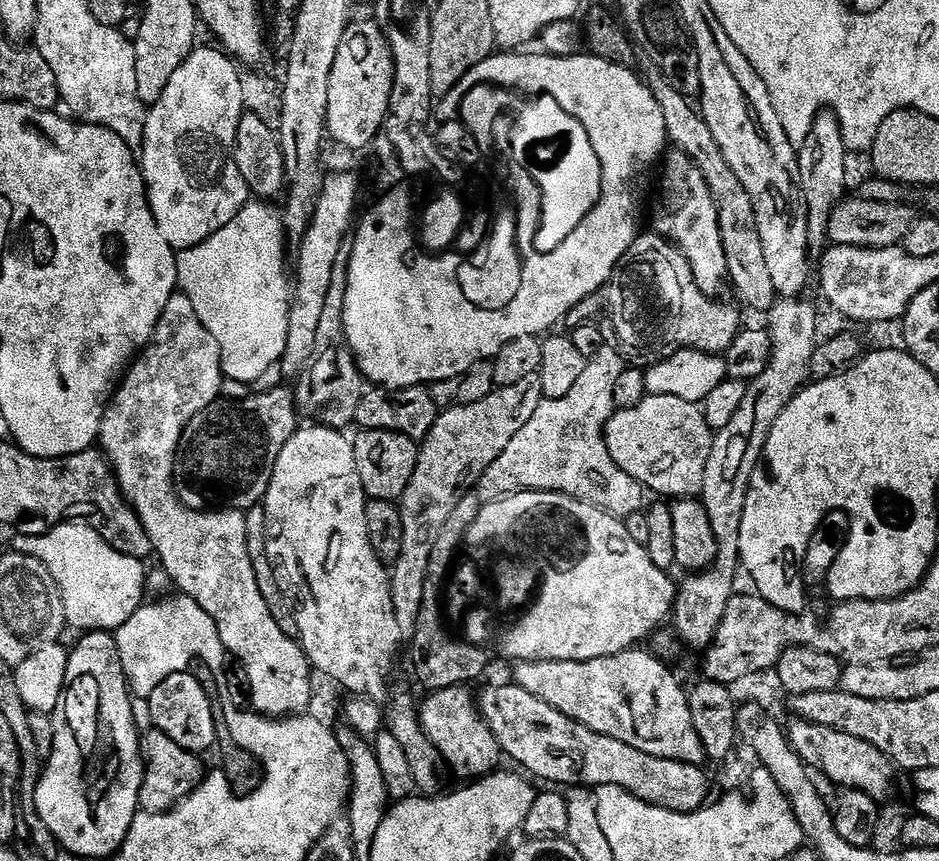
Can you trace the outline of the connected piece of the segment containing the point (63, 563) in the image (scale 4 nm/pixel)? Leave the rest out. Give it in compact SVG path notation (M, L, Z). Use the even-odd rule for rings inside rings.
M87 522L57 524L39 534L20 534L14 548L27 556L37 556L50 570L50 578L54 578L60 591L69 629L81 628L79 631L84 634L115 633L145 603L145 561L114 550Z

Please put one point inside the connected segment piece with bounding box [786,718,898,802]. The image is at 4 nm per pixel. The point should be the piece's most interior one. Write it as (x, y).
(849, 762)

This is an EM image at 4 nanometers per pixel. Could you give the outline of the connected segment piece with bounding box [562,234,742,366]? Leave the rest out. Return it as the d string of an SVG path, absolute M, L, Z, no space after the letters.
M640 234L618 262L611 278L597 292L578 302L574 310L567 312L562 324L568 330L583 324L596 324L598 330L602 330L605 345L616 349L625 361L632 363L633 360L636 364L651 366L679 352L681 348L698 348L713 354L727 352L730 342L734 342L734 338L742 331L740 312L736 308L716 303L720 302L714 302L713 297L707 296L698 282L694 282L690 262L686 262L676 245L666 246L666 250L654 248L654 242Z

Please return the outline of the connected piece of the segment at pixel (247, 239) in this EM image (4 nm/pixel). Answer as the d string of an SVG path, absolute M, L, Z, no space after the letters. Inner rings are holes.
M259 198L253 199L240 213L237 214L230 222L226 222L226 226L222 226L222 230L218 230L218 234L214 234L210 238L206 238L206 242L202 242L193 248L185 248L176 257L176 265L178 266L178 288L183 295L190 298L190 302L194 302L194 310L198 313L198 318L202 318L202 326L206 326L206 330L210 330L210 334L214 334L214 342L218 342L220 347L220 361L222 362L222 370L225 377L229 381L232 380L236 384L252 384L255 380L260 380L268 371L275 369L280 363L280 359L284 356L286 350L286 326L290 326L290 310L292 309L292 288L290 287L290 256L284 253L284 244L286 245L286 233L284 231L284 217L279 207L275 208L275 203L265 202Z

